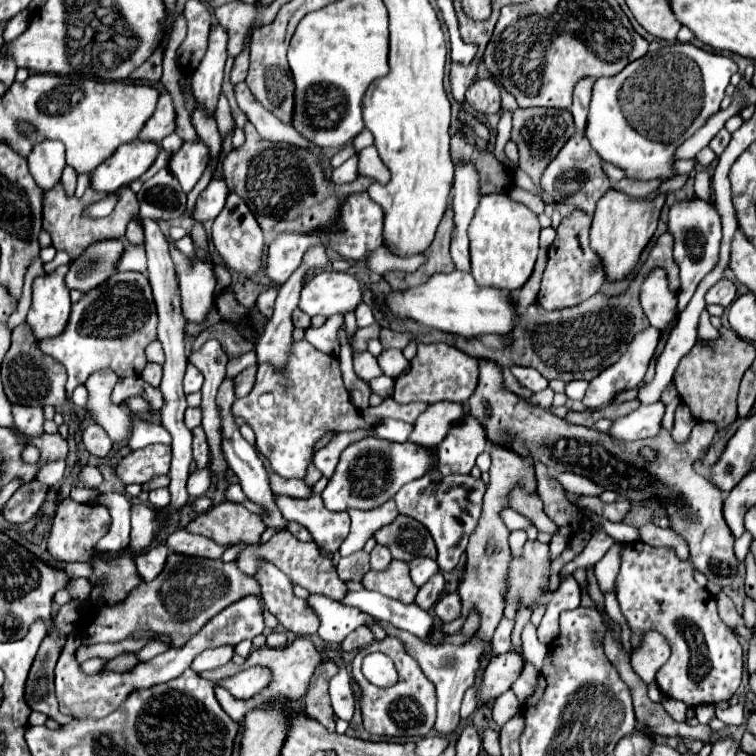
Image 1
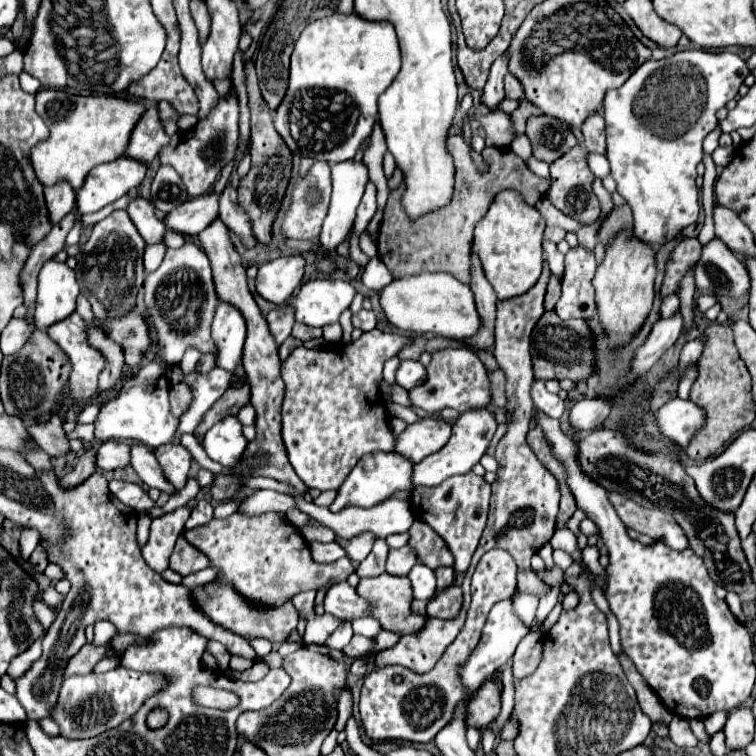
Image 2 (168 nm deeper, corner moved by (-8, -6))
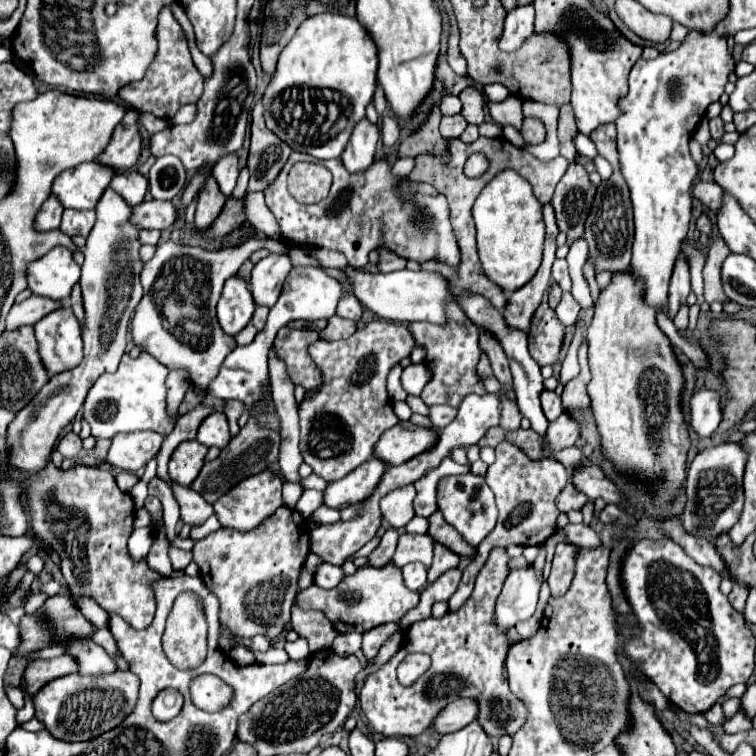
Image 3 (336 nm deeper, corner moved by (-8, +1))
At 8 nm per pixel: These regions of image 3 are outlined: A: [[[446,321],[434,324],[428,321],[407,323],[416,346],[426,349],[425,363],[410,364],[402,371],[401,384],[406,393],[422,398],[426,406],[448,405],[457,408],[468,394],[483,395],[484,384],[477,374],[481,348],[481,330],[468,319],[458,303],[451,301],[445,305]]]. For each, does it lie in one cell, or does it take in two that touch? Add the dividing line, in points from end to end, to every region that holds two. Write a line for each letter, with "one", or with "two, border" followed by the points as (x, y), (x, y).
A: two, border (425, 362), (431, 375), (421, 389), (420, 396)

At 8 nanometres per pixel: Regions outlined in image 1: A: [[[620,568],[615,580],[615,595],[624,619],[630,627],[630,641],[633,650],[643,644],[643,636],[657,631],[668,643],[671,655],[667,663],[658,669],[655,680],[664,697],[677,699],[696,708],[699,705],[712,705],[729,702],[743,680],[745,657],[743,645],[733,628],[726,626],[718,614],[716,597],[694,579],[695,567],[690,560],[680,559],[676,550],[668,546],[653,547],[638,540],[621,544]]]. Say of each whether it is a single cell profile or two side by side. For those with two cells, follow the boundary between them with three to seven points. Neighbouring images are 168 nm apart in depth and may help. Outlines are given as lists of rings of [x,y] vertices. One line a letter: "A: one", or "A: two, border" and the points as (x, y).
A: one

